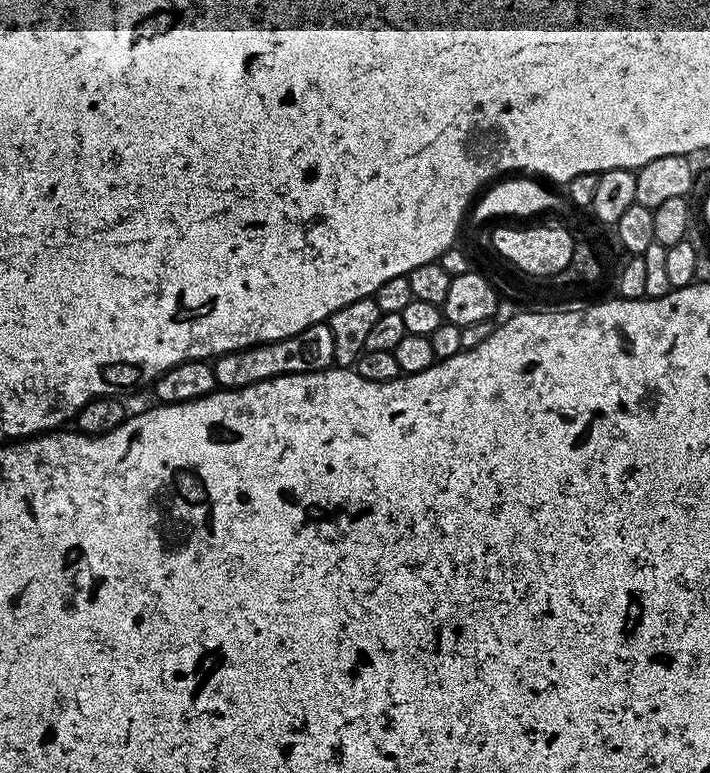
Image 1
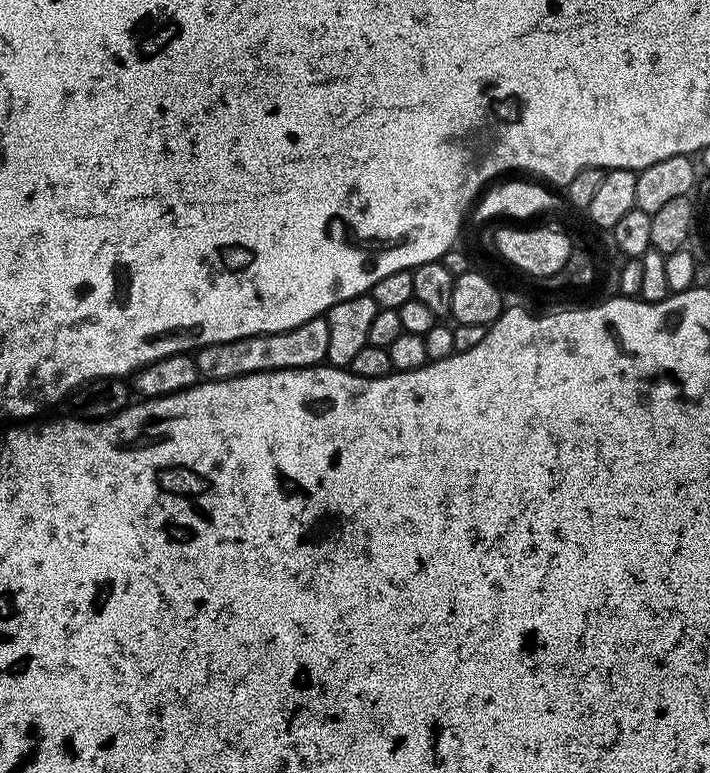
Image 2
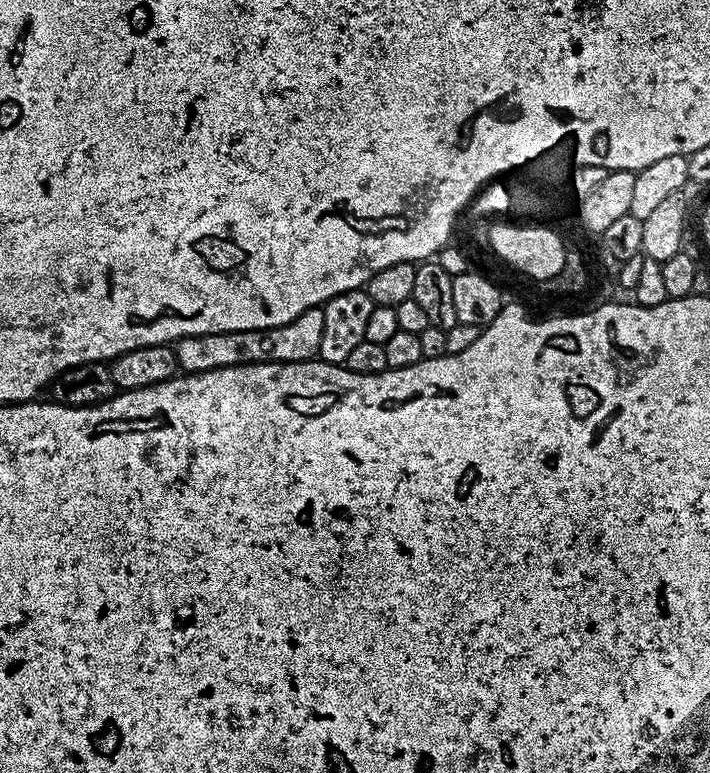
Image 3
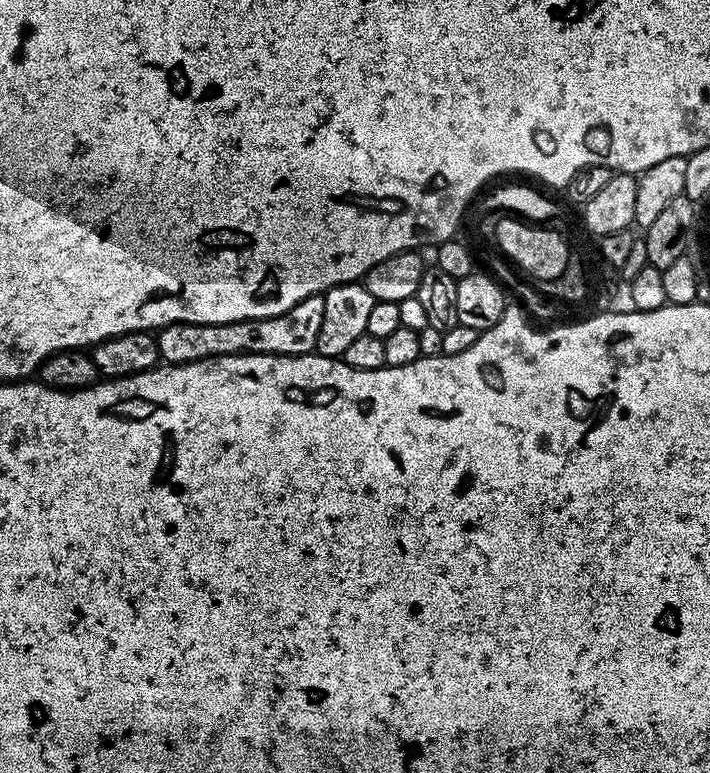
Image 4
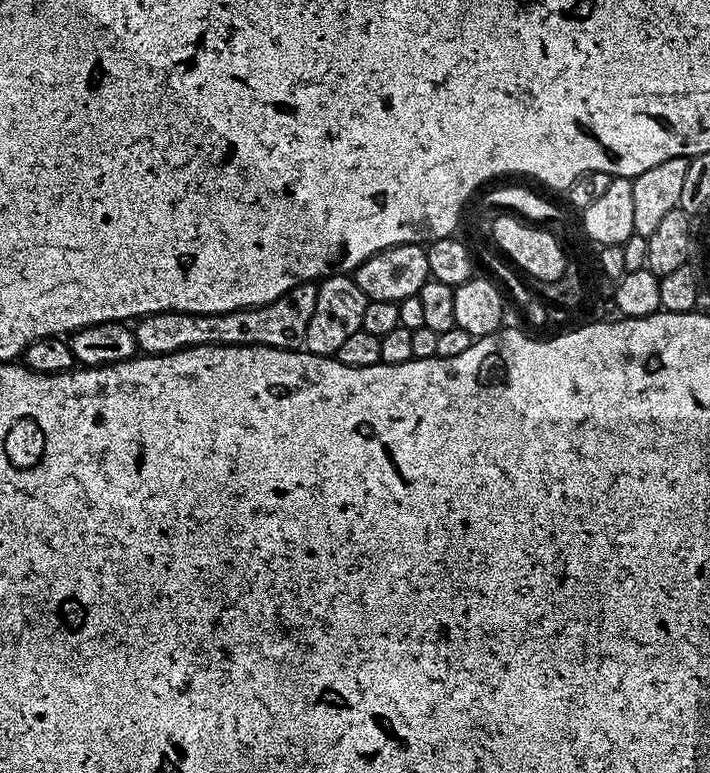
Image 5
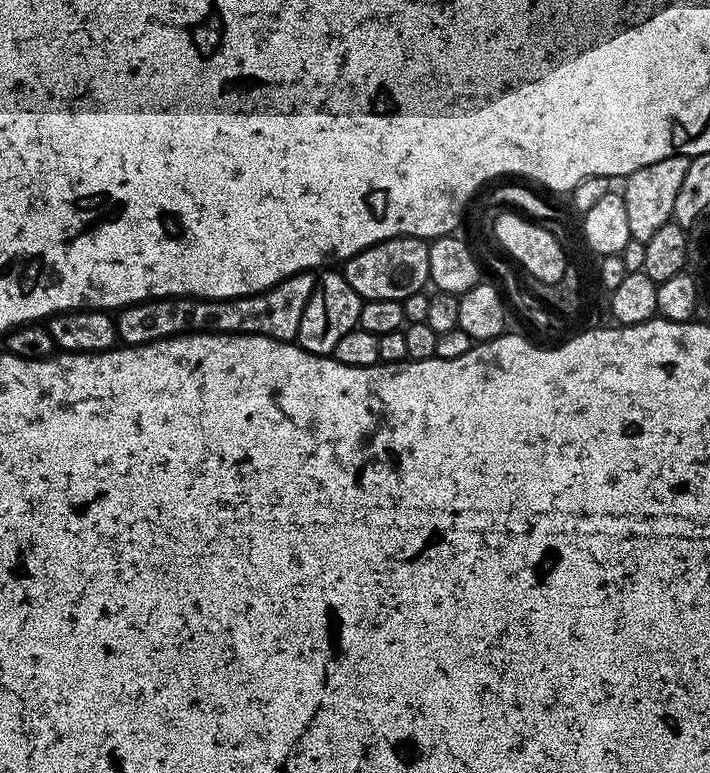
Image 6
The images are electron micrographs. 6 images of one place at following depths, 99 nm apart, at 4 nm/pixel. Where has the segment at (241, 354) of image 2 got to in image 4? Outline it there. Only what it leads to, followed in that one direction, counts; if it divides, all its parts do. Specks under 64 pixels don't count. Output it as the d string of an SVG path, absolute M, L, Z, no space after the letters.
M323 295L302 298L286 314L274 318L258 318L225 324L168 324L155 333L161 361L166 364L198 362L215 356L237 356L243 352L267 356L307 356L316 352L318 329L322 326Z

